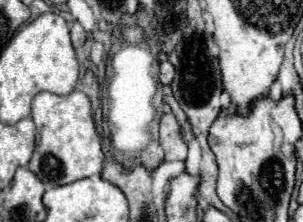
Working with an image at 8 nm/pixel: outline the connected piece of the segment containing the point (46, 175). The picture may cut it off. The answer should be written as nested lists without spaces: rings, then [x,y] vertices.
[[[72,91],[66,97],[54,93],[38,93],[32,99],[32,119],[38,127],[40,141],[36,141],[28,169],[44,183],[46,189],[74,183],[102,171],[104,153],[94,127],[90,99],[84,93]]]

